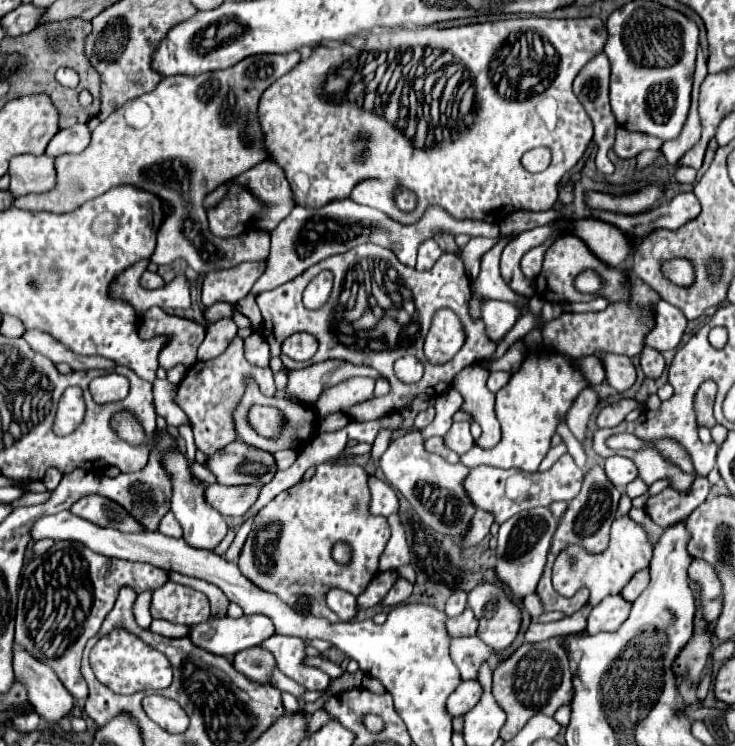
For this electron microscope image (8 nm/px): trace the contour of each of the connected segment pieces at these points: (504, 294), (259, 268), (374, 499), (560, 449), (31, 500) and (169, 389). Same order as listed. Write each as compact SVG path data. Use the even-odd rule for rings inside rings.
M508 240L494 246L480 260L480 274L471 285L472 300L470 314L480 318L480 298L498 298L498 300L514 300L514 304L528 308L528 298L510 290L510 286L500 276L500 254Z
M246 262L228 272L210 272L202 286L202 304L212 306L216 302L236 304L242 294L248 294L252 284L264 274L264 262Z
M376 476L368 478L368 488L370 488L370 504L368 510L374 516L390 516L398 510L398 498L396 492Z
M558 444L558 446L552 446L550 450L548 450L548 454L546 454L546 458L542 460L542 464L540 464L538 471L544 472L562 456L562 454L566 454L566 446L564 444Z
M48 490L48 492L42 492L42 494L32 494L32 492L26 492L22 500L18 500L18 502L12 502L12 504L14 504L14 508L18 508L18 506L32 506L32 504L42 504L42 502L46 502L46 500L50 498L50 494L52 494L50 490Z
M156 380L154 382L154 406L156 406L156 414L164 416L168 424L172 426L180 426L186 424L186 414L180 410L180 406L174 400L174 390L178 386L170 384L168 380Z

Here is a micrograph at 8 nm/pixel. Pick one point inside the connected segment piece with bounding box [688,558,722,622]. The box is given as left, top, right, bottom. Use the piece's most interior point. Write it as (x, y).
(700, 570)

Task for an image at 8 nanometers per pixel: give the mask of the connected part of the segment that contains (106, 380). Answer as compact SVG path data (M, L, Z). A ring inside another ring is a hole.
M106 374L106 376L94 378L88 388L96 402L106 404L106 402L116 402L126 398L126 384L128 380L122 378L120 374Z

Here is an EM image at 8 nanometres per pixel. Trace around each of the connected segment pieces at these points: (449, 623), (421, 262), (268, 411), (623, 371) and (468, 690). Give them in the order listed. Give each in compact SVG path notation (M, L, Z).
M466 608L460 616L446 618L446 628L452 636L475 636L478 620L470 608Z
M426 240L418 250L418 264L416 270L428 270L438 258L442 256L442 250L434 240Z
M264 408L264 412L250 412L248 418L250 424L264 436L276 436L282 424L282 414L278 414L274 408Z
M606 354L600 358L606 364L606 380L612 388L616 388L618 392L626 392L634 386L636 368L630 358L618 356L618 354Z
M464 680L454 690L454 694L450 694L450 700L448 700L450 714L452 716L466 714L468 710L472 710L478 704L482 694L484 694L484 688L482 688L482 684L478 680Z

